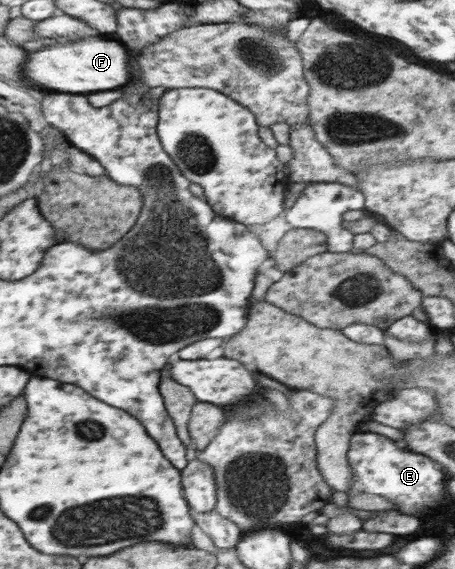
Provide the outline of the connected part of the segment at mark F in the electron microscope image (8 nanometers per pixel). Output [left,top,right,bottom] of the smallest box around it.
[25,37,133,93]

